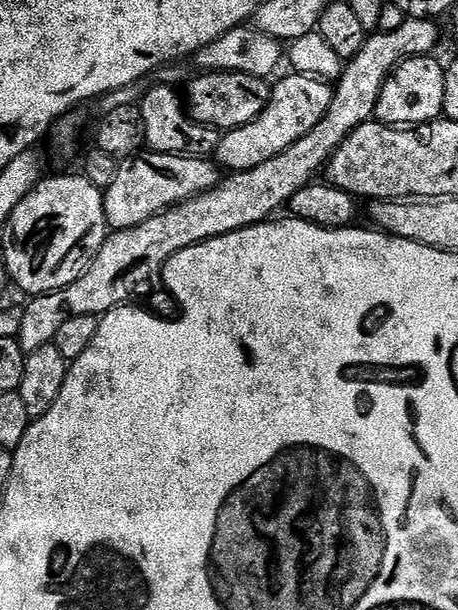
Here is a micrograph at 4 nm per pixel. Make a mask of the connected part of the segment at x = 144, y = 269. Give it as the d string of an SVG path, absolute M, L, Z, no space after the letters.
M410 16L402 20L404 22L396 30L384 29L372 33L365 48L361 48L361 52L342 67L343 75L339 83L336 81L333 86L329 112L325 112L325 116L321 116L321 124L317 124L313 132L301 136L297 144L285 148L285 152L273 156L273 160L257 164L257 168L228 173L209 192L170 206L157 216L145 220L145 224L108 233L101 252L97 252L89 268L76 282L51 294L32 297L19 314L21 328L17 337L23 353L29 355L37 352L37 348L52 345L57 328L61 328L61 324L73 316L102 316L110 310L116 310L118 306L139 300L135 298L149 297L155 290L155 282L157 286L160 281L163 266L177 252L195 246L198 242L255 226L278 215L275 213L290 203L294 193L301 192L301 188L320 177L327 161L347 139L349 132L374 119L377 100L387 77L407 58L436 53L435 49L439 46L438 21Z

